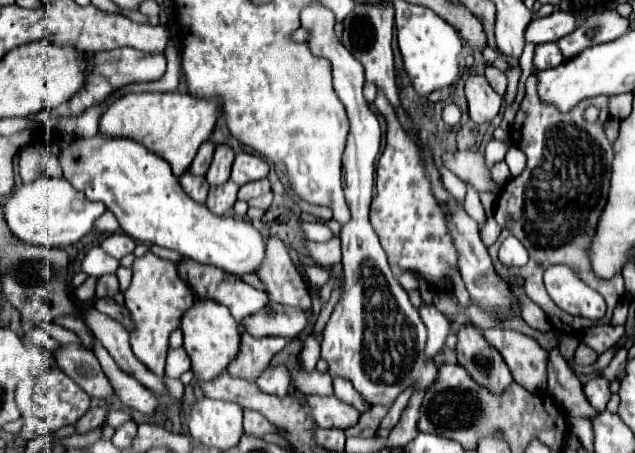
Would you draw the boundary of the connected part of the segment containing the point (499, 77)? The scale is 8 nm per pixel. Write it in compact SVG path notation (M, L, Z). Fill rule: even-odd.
M488 66L486 68L486 80L490 82L490 86L498 92L498 94L504 94L506 92L506 76L502 70L494 68L494 66Z

